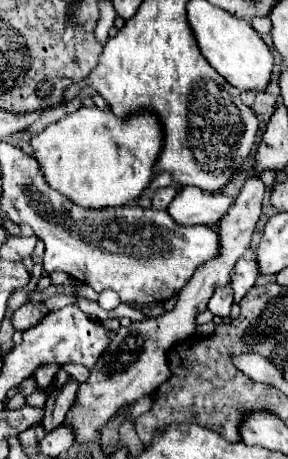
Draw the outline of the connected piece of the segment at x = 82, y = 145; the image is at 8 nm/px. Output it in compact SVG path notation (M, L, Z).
M82 106L66 118L48 124L44 132L32 136L34 158L54 190L70 198L74 204L94 210L108 206L124 206L136 200L152 178L152 164L160 154L160 128L152 116L136 116L136 120L120 120L112 112Z

